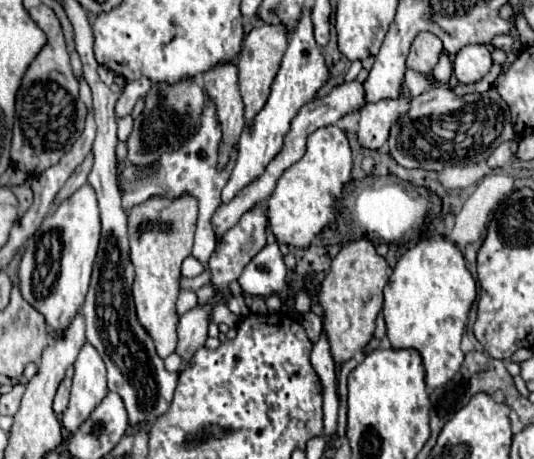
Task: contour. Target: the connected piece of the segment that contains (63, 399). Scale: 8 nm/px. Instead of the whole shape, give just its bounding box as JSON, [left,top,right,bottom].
[53,378,71,414]

